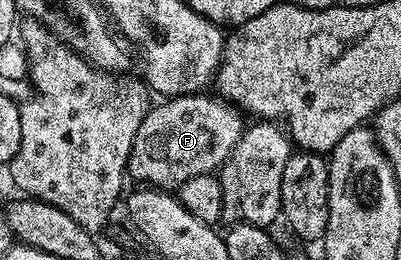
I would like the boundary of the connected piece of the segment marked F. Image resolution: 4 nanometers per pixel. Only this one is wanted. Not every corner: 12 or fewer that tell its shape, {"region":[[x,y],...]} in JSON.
{"region":[[204,91],[149,108],[126,173],[176,191],[215,174],[244,134]]}

